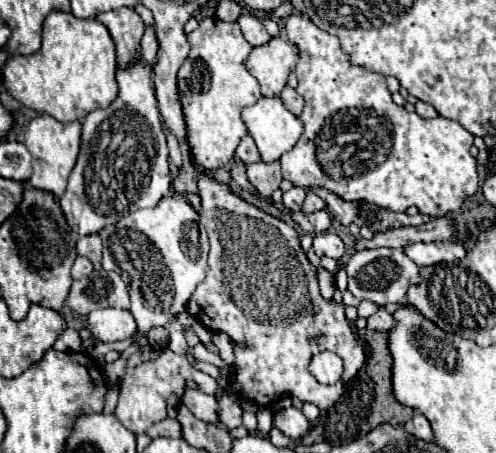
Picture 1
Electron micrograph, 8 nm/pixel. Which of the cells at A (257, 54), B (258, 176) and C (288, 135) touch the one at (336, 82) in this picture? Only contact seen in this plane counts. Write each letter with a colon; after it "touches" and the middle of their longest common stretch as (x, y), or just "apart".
A: touches (295, 50)
B: touches (280, 169)
C: touches (297, 139)

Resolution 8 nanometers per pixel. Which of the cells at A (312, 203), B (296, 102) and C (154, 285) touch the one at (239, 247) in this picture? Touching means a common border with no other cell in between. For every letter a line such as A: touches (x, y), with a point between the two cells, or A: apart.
A: apart
B: apart
C: touches (207, 258)

